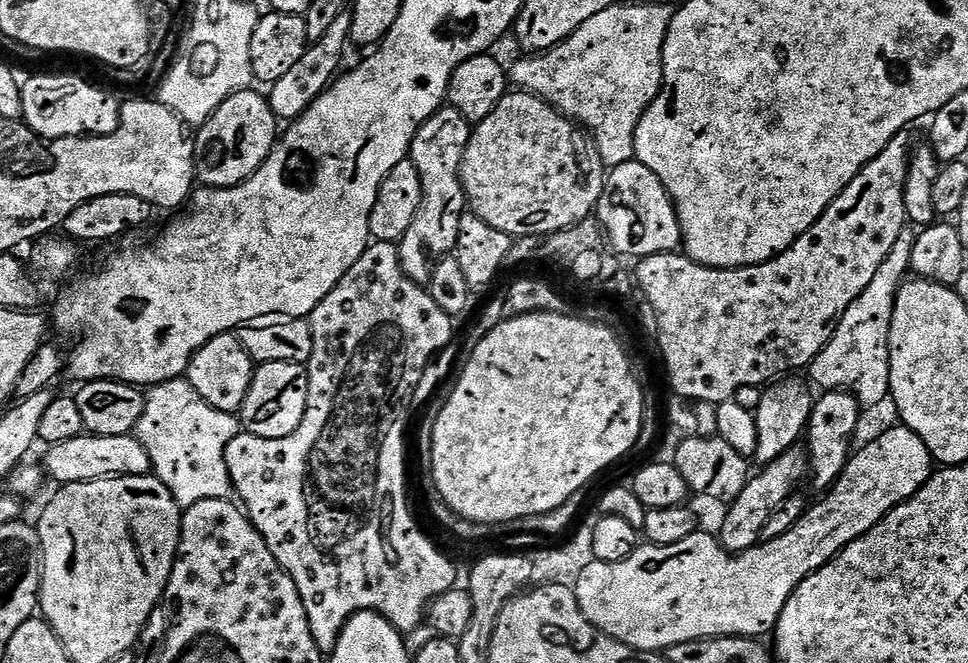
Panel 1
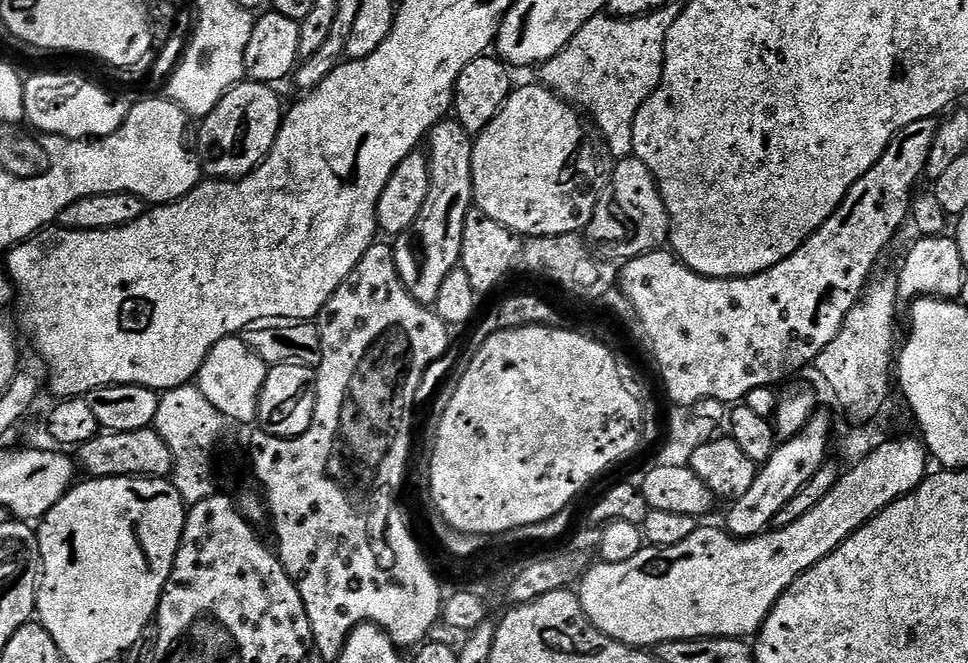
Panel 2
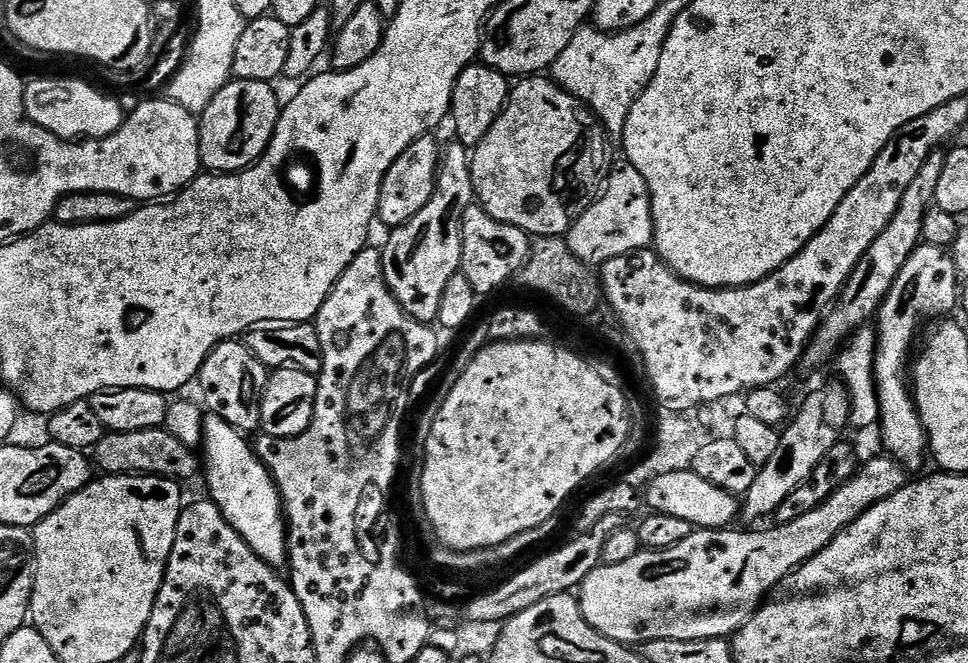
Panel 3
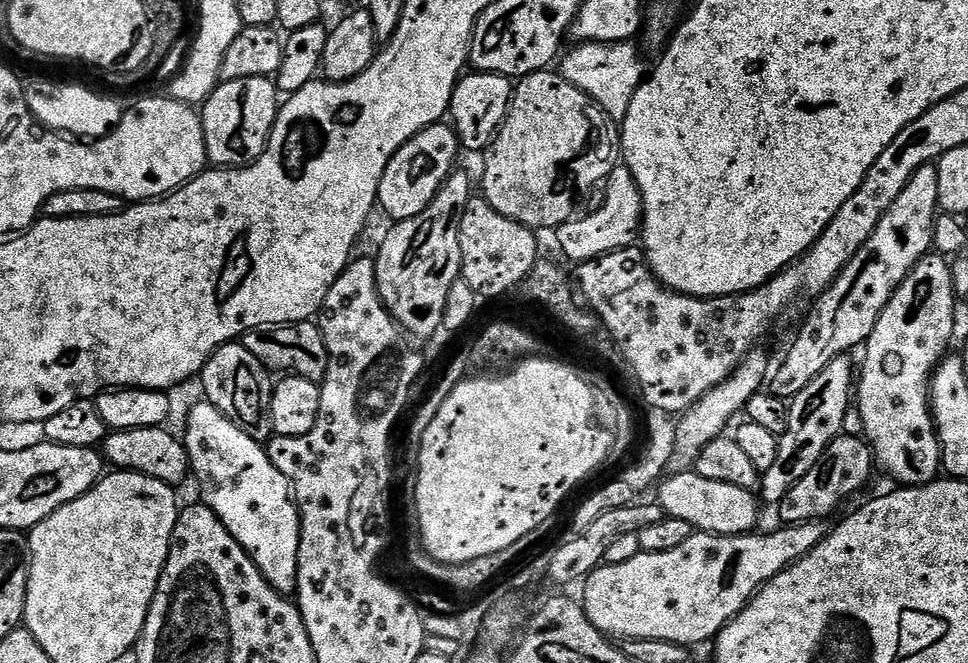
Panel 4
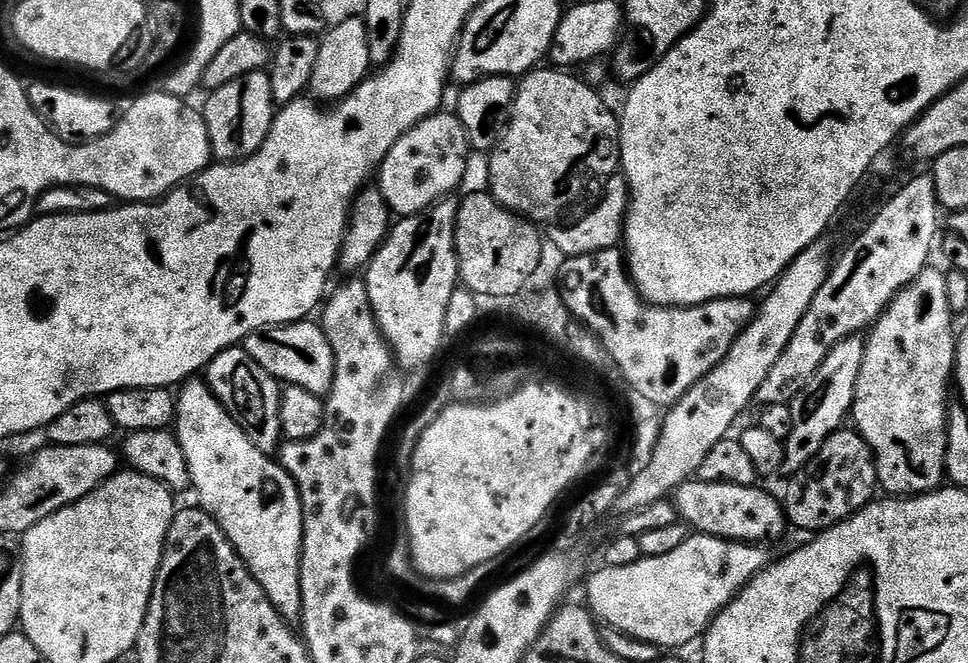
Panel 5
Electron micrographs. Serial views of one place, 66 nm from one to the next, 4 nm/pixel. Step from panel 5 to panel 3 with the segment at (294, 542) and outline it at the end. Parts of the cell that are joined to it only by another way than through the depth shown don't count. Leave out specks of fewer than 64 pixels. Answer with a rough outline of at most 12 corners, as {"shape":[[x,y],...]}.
{"shape":[[204,417],[207,495],[274,569],[288,562],[280,488],[245,433]]}

